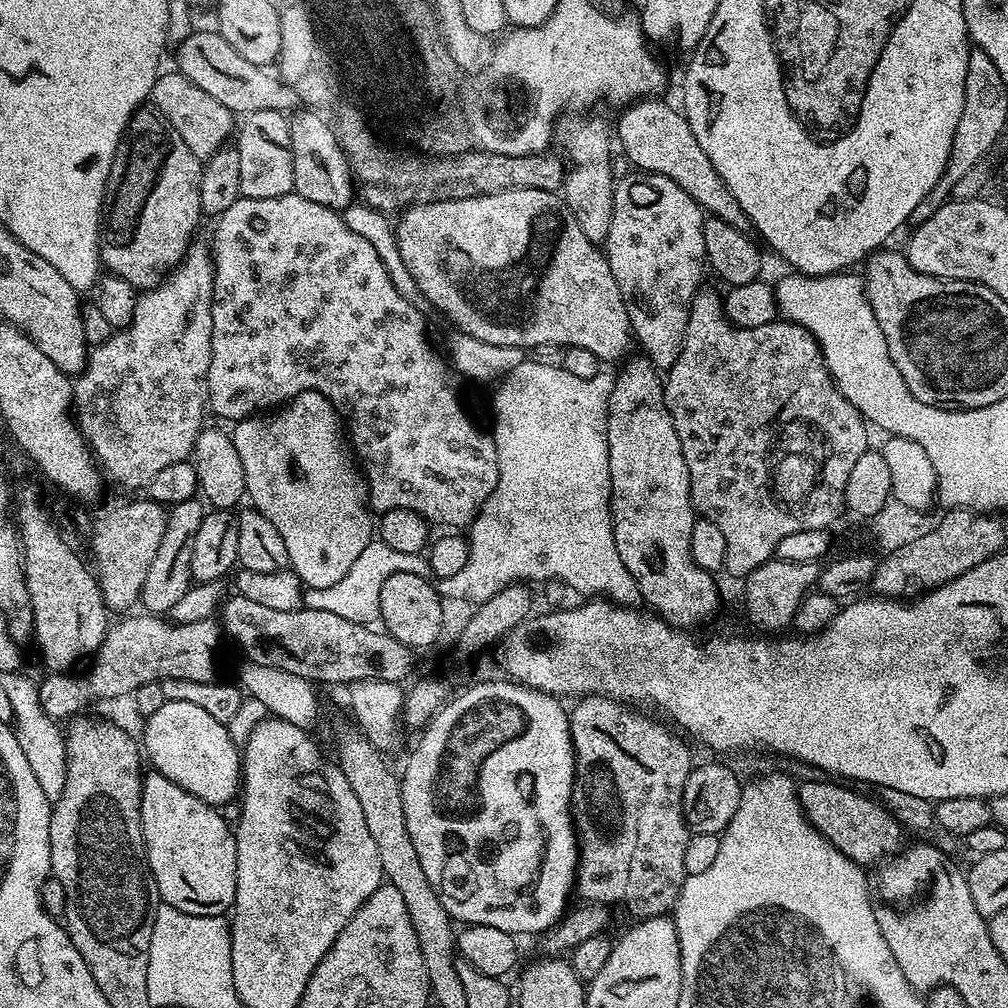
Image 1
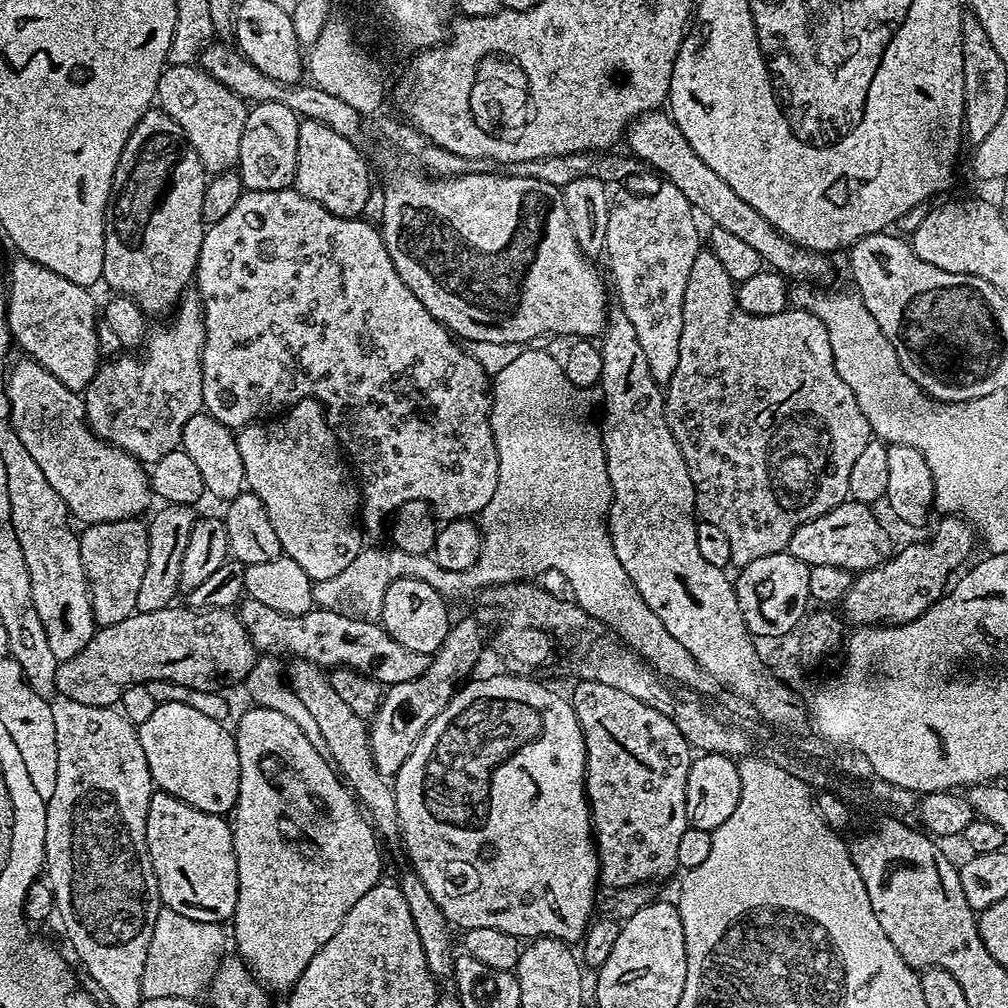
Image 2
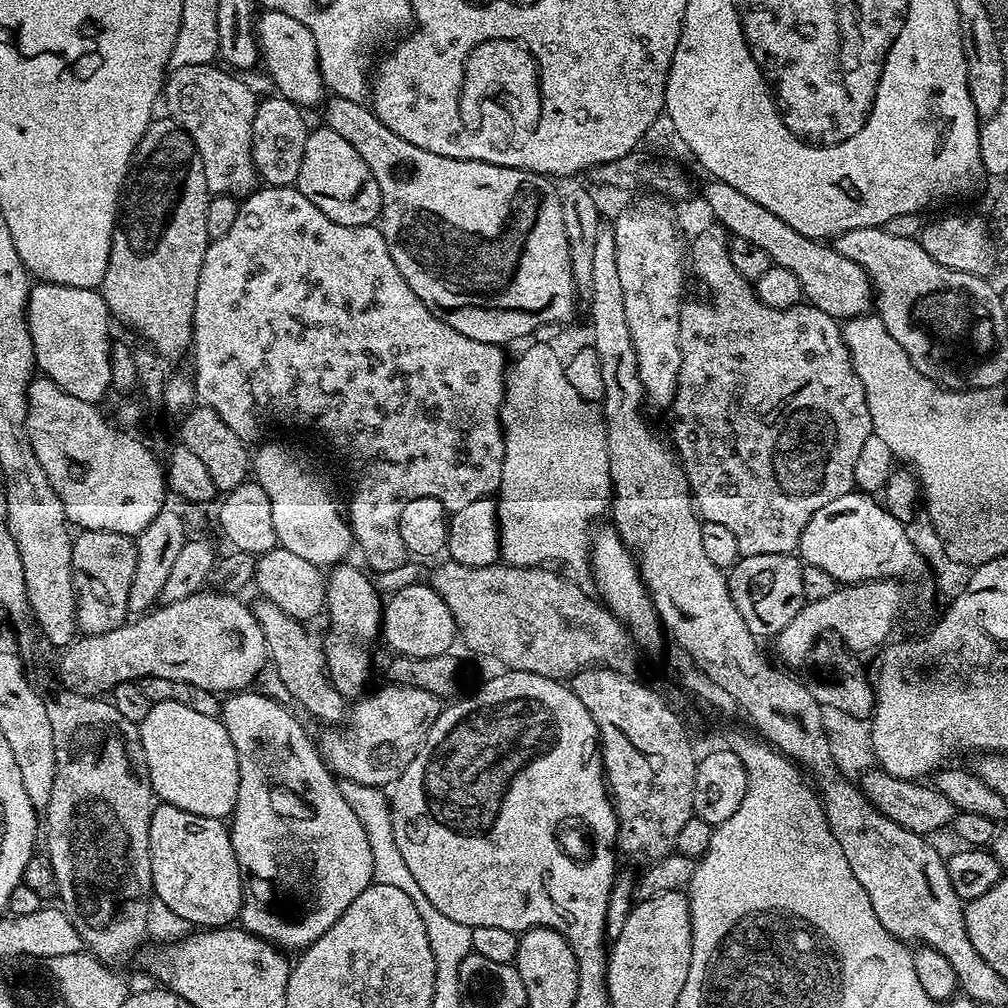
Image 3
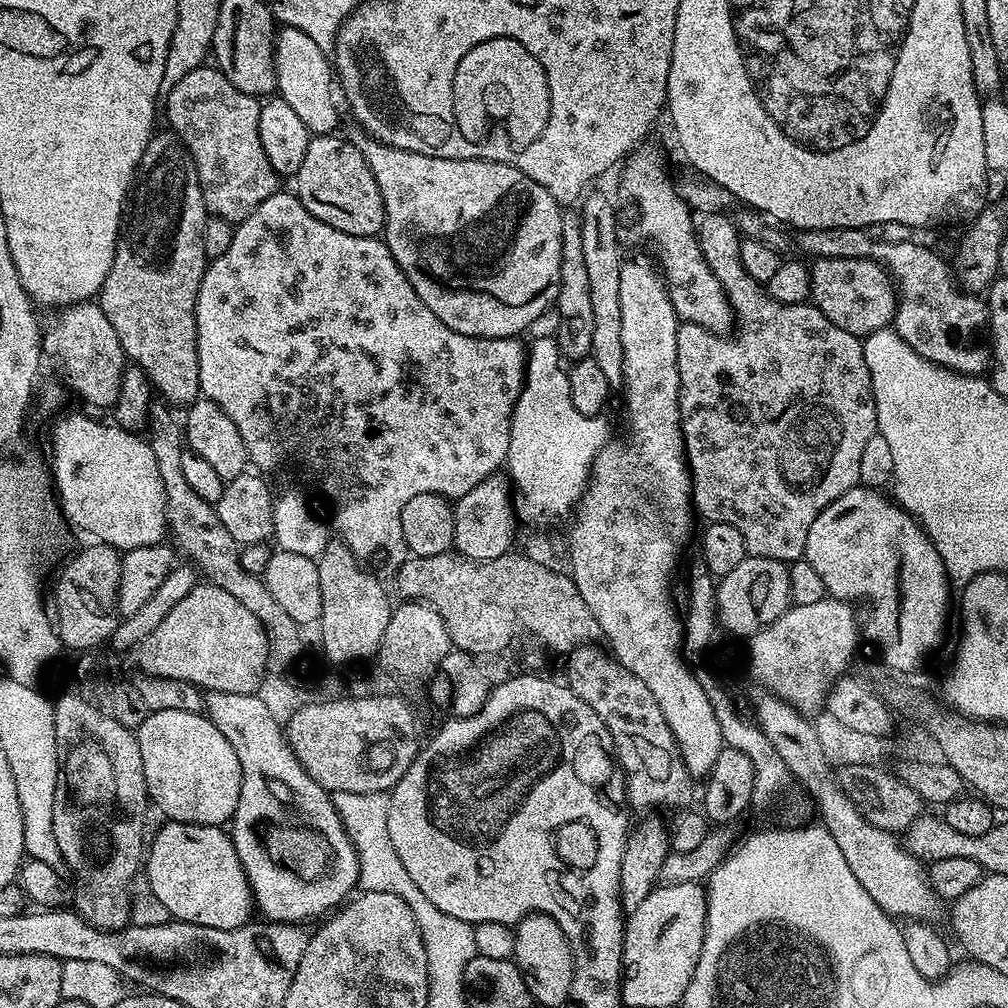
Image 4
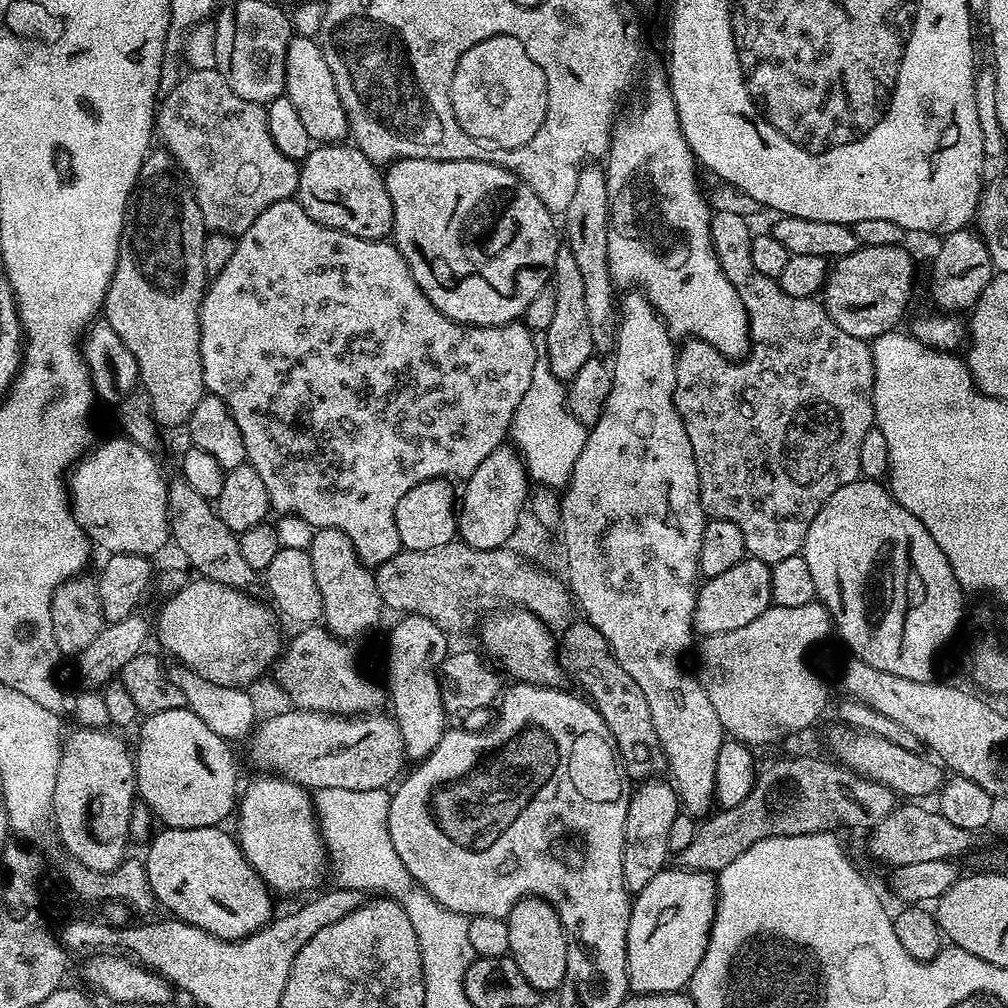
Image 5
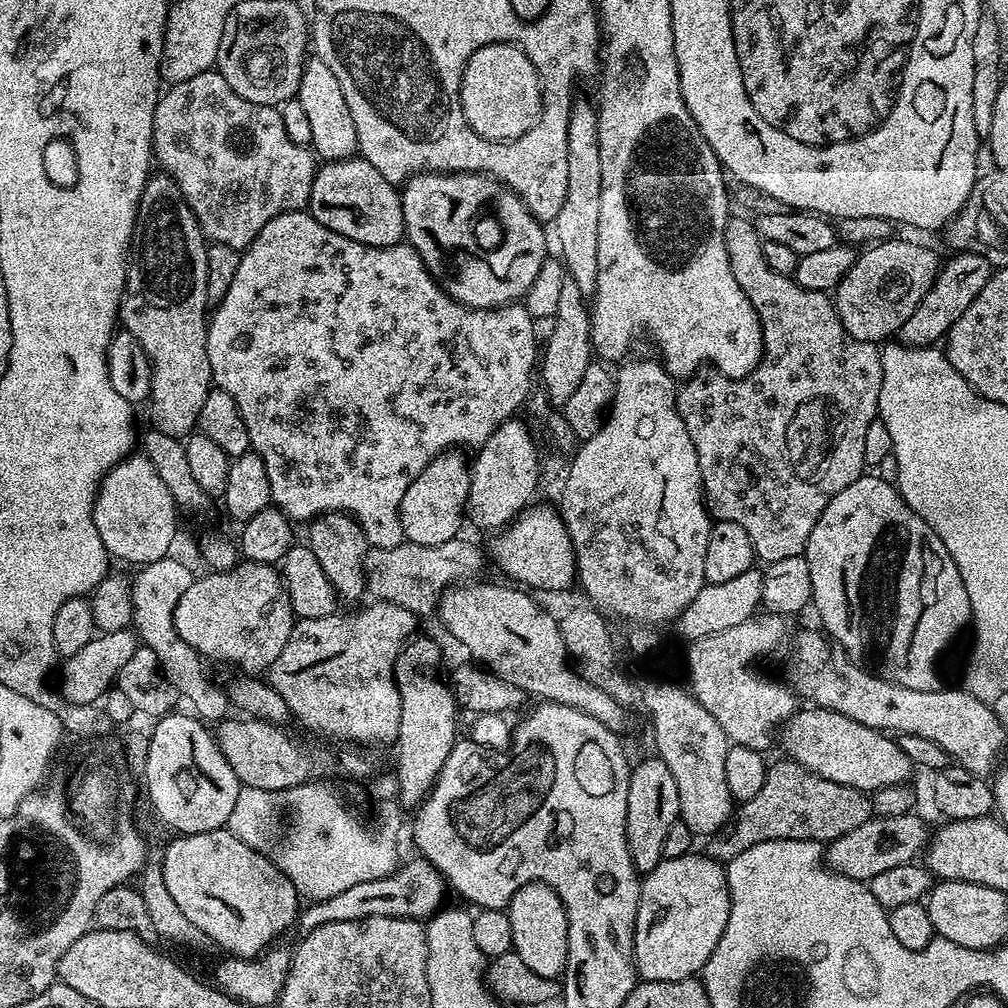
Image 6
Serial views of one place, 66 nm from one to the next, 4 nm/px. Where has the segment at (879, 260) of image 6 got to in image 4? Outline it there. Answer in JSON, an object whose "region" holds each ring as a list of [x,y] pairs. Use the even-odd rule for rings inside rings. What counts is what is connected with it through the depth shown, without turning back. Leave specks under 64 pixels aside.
{"region":[[[820,258],[811,265],[811,303],[815,304],[834,326],[842,326],[858,337],[869,336],[874,330],[893,323],[898,297],[891,276],[881,264],[858,258]]]}

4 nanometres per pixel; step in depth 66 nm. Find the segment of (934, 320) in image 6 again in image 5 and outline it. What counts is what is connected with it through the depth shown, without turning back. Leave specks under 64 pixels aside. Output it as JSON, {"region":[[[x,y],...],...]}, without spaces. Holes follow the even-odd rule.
{"region":[[[971,227],[952,232],[939,243],[940,249],[932,260],[932,300],[941,304],[945,313],[967,313],[978,302],[982,290],[986,290],[992,281],[994,269],[990,250],[979,231]]]}

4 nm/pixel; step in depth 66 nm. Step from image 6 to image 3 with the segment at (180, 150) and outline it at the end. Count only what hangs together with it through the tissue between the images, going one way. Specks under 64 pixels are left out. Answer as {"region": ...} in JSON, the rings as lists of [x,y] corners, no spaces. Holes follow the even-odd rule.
{"region":[[[211,63],[172,68],[164,81],[162,104],[163,107],[164,104],[168,107],[167,115],[175,120],[194,142],[204,163],[209,193],[213,197],[243,198],[258,184],[252,157],[252,127],[258,96],[236,77],[239,75],[223,67],[216,67],[215,63]]]}

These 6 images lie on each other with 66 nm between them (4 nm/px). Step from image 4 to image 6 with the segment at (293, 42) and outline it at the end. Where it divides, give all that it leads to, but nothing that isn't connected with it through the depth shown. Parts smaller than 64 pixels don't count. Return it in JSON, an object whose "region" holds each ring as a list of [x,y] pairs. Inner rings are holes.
{"region":[[[315,58],[305,59],[295,99],[302,102],[302,110],[310,121],[310,147],[321,161],[346,160],[357,155],[358,130],[354,130],[354,118],[350,118],[350,106],[346,106],[342,86],[338,86],[338,78],[334,78],[326,62]]]}

